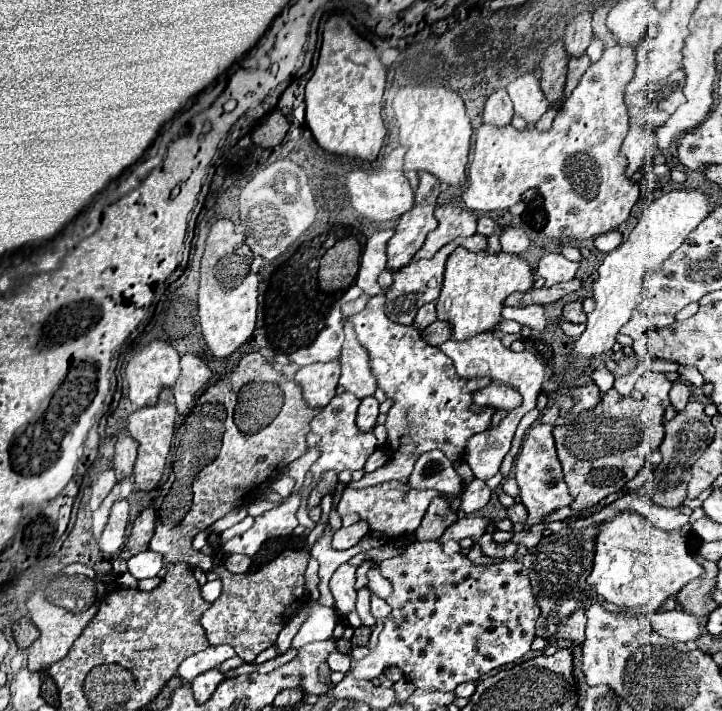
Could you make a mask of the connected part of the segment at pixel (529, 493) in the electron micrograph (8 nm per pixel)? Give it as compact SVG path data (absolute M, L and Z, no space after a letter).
M534 424L524 436L522 448L520 448L520 452L516 456L516 464L514 464L514 476L516 476L516 482L520 488L520 498L528 510L526 524L530 524L530 526L542 522L542 518L548 512L568 506L572 502L572 498L568 494L568 486L564 482L560 460L556 456L552 428L554 428L552 424Z

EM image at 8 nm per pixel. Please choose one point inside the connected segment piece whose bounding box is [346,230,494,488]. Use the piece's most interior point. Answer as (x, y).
(431, 409)

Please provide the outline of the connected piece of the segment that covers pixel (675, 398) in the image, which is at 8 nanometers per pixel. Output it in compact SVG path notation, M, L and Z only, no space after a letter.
M674 382L672 390L670 390L670 402L672 402L672 406L676 410L684 410L688 398L690 398L690 388L686 384L682 384L682 382Z

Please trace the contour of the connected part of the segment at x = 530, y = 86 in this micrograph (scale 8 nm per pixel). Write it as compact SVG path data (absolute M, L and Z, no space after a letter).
M532 74L520 76L508 84L508 96L514 104L514 112L528 124L536 124L548 110L548 102L540 90L540 80Z

